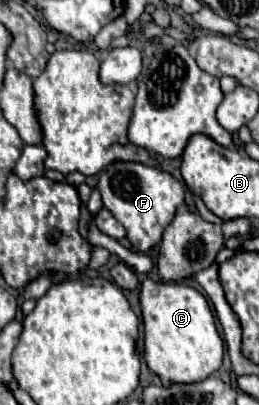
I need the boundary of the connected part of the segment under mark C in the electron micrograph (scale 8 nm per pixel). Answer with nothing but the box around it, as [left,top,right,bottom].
[141,278,223,384]

